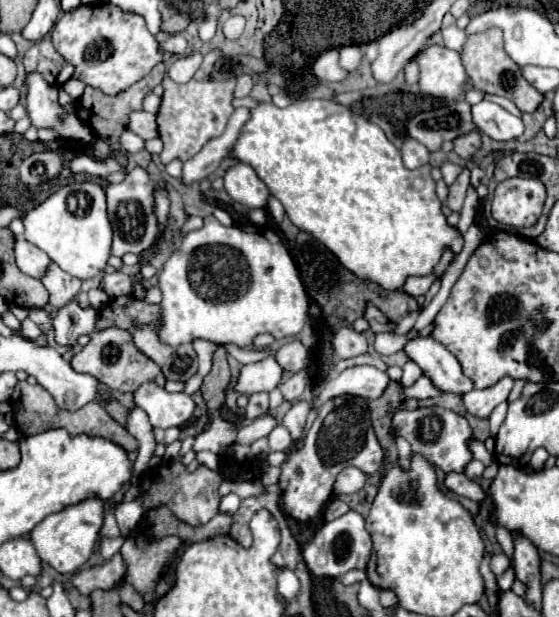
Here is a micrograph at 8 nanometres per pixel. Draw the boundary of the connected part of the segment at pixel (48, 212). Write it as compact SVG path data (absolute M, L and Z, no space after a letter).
M68 183L36 205L24 217L24 239L40 247L66 273L78 279L92 279L104 271L110 257L112 227L106 217L104 189L96 183Z

